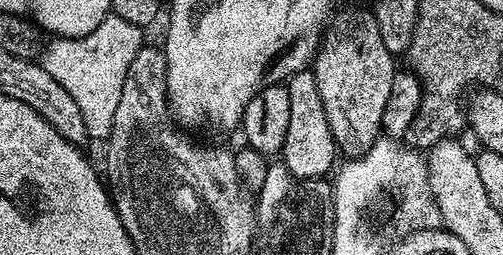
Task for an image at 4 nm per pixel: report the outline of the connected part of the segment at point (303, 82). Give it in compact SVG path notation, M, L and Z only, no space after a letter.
M315 71L295 72L288 77L286 87L290 94L290 127L286 130L282 162L297 181L327 177L337 163L338 149L330 122L326 122L326 106L322 106L322 94L318 94Z

